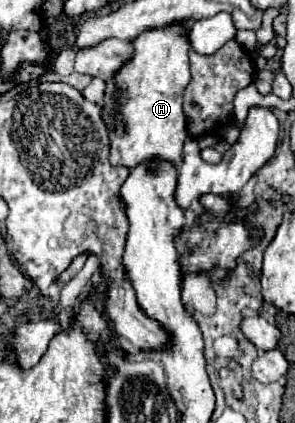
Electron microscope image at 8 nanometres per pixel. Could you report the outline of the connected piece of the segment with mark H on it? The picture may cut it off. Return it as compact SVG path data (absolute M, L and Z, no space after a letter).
M174 23L174 27L160 27L142 31L138 39L132 41L134 55L128 59L116 73L114 79L106 81L104 105L102 105L102 119L110 133L110 163L124 165L128 169L136 167L146 159L166 159L172 163L182 161L182 145L188 137L186 131L186 117L182 111L182 93L190 83L190 61L188 61L188 25Z

